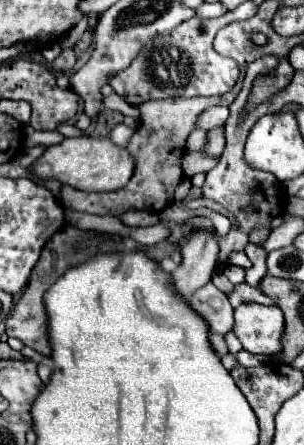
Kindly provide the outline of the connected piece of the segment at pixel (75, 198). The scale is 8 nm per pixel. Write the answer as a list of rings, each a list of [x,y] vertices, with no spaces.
[[[244,75],[238,79],[232,91],[220,97],[192,97],[192,99],[178,97],[178,99],[142,103],[140,127],[128,143],[128,151],[136,161],[136,171],[134,171],[134,177],[128,181],[128,185],[110,193],[88,193],[88,191],[74,189],[70,185],[62,185],[62,191],[60,191],[62,203],[74,211],[86,211],[92,215],[114,215],[114,217],[118,217],[118,213],[124,213],[124,209],[138,209],[138,211],[150,211],[150,213],[160,213],[162,209],[166,209],[174,199],[176,185],[184,179],[180,159],[186,151],[186,139],[196,127],[198,115],[214,105],[230,107],[236,95],[240,93],[242,79]]]

